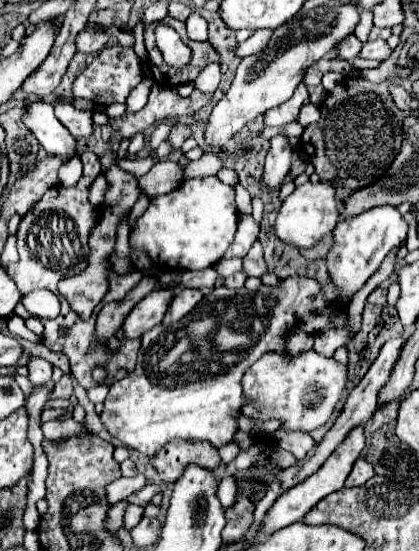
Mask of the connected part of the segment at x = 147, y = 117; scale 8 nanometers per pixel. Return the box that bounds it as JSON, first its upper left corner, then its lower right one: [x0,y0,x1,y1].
[109,84,213,138]

